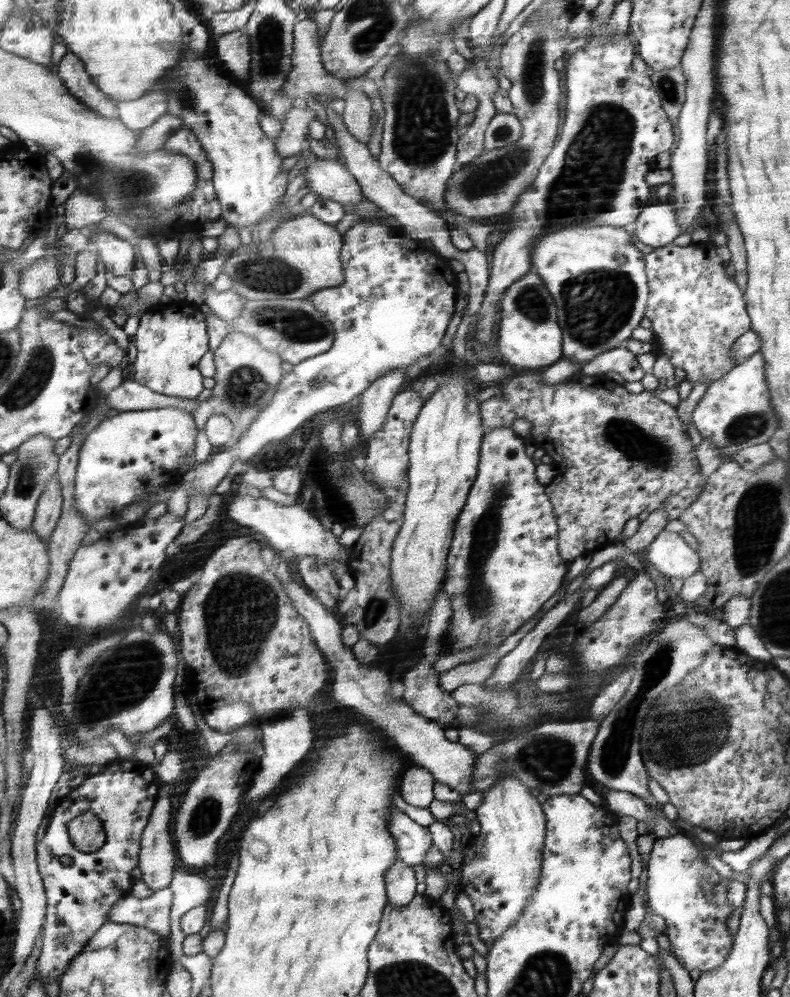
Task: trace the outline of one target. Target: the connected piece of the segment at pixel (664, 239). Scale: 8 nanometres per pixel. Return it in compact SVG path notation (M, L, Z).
M653 198L651 203L641 210L640 216L634 222L634 233L643 244L654 248L672 243L682 234L676 221L676 209L672 201L660 201Z

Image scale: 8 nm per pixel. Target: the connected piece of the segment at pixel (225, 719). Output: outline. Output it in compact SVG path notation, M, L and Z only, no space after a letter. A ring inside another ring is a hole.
M234 702L205 714L207 724L217 732L228 733L235 727L242 727L254 718L248 702Z

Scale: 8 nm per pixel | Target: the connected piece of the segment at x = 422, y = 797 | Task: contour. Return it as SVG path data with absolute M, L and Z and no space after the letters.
M413 765L402 777L399 783L399 794L404 802L418 808L428 808L435 799L433 788L434 775L426 768Z

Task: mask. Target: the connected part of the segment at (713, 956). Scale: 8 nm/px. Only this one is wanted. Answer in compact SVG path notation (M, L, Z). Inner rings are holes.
M687 833L656 838L652 848L648 867L644 870L647 875L648 909L664 917L665 935L670 939L670 947L678 962L688 972L695 968L702 973L710 972L725 962L734 943L734 935L729 932L726 922L734 910L726 896L728 880L705 862L705 857L692 843L692 836ZM702 878L716 887L714 901L708 900L702 891Z

